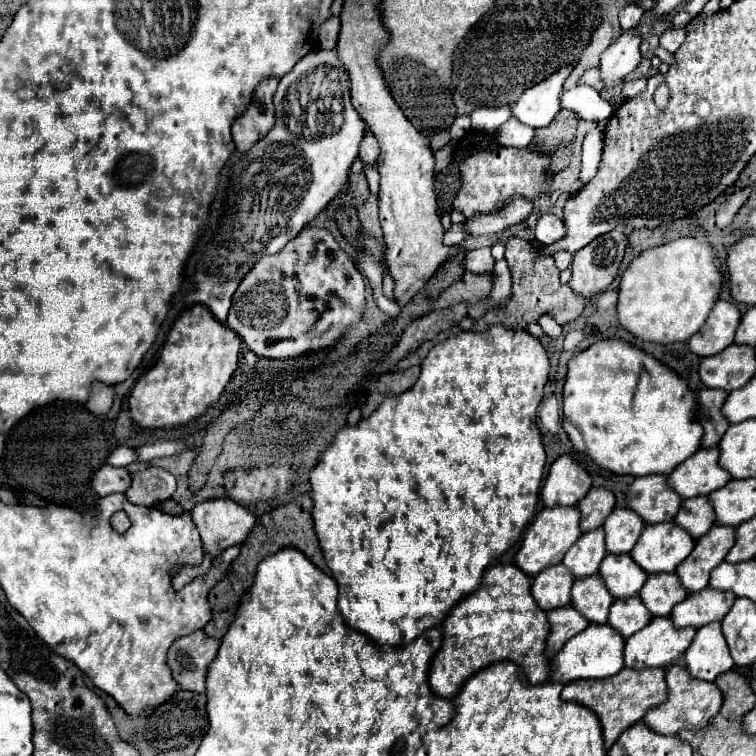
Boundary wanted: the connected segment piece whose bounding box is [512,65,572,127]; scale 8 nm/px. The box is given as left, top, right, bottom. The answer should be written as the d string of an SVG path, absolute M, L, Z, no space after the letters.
M566 65L566 69L558 69L558 73L552 73L546 81L526 89L512 105L512 115L530 127L546 127L560 111L558 95L570 73L572 69Z

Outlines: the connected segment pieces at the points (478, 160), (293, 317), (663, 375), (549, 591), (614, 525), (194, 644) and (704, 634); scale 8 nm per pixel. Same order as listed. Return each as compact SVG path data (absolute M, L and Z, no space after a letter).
M501 147L493 152L475 151L459 166L462 187L454 199L454 209L462 211L466 217L472 217L476 213L498 211L514 195L522 195L524 199L534 199L548 191L548 183L552 179L544 175L548 163L550 163L548 155L532 155L526 148Z
M306 227L276 255L262 257L232 297L226 325L260 357L294 359L336 347L366 311L366 285L352 259L322 227Z
M620 339L598 341L568 361L564 431L572 447L616 475L666 475L700 447L696 397L678 375Z
M554 565L532 579L532 597L542 611L552 611L570 603L570 587L574 577L564 565Z
M614 509L602 529L608 553L630 553L644 529L644 521L630 509Z
M204 631L176 639L168 649L168 667L180 689L204 693L206 667L216 657L220 641Z
M720 623L704 625L696 631L692 645L684 653L686 669L690 677L714 681L720 673L726 673L734 667L726 639L720 631Z

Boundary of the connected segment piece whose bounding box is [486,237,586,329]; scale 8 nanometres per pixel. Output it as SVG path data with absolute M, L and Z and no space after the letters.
M512 237L505 244L506 261L512 271L512 297L506 303L506 311L488 311L486 313L486 327L502 323L506 327L518 327L524 329L528 323L534 323L540 315L552 315L558 323L568 323L574 321L576 317L580 317L580 313L584 311L586 299L578 293L574 293L568 285L562 285L558 281L558 269L554 265L552 257L534 257L536 249L532 243Z

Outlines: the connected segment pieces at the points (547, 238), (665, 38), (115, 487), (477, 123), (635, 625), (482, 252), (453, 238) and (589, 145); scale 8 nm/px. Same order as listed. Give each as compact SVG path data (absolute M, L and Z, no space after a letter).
M546 213L538 219L538 223L536 223L536 241L538 243L548 245L548 243L554 243L562 237L564 237L564 223L560 217Z
M688 25L678 29L668 29L660 35L659 45L670 53L676 53L676 49L686 41L686 33L688 33Z
M102 465L94 479L92 479L92 489L102 497L110 493L126 493L130 487L130 473L124 467L112 467L112 465Z
M504 105L504 107L478 107L474 109L474 113L470 113L470 117L474 129L494 133L512 115L510 115L510 105Z
M634 595L634 597L626 597L624 601L622 601L622 599L616 599L616 601L612 603L612 607L610 607L610 615L608 615L608 625L610 625L612 629L616 629L624 639L628 639L628 637L634 635L636 631L644 629L644 627L650 623L650 619L652 619L652 615L650 615L648 609L642 605L640 597Z
M480 247L480 249L474 249L474 251L468 251L466 253L466 261L464 261L464 267L472 273L492 273L494 269L494 257L490 255L490 247Z
M452 225L446 233L444 233L444 245L448 247L454 247L458 243L462 243L466 239L466 231L462 225Z
M596 125L586 133L582 143L582 171L580 171L582 183L588 183L596 175L600 155L602 155L602 131Z

